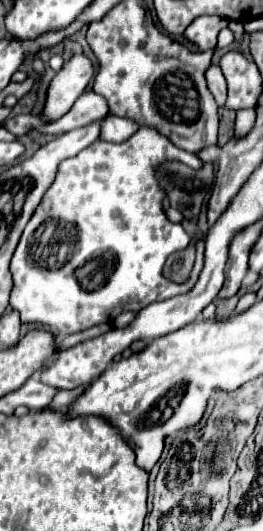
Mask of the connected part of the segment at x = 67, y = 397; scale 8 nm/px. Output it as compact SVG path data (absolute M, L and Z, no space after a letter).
M81 386L81 388L77 388L77 390L61 390L61 392L57 392L55 394L55 400L53 400L53 404L49 404L47 408L49 410L63 410L67 404L71 404L75 398L77 398L77 394L81 394L85 390L85 386Z

